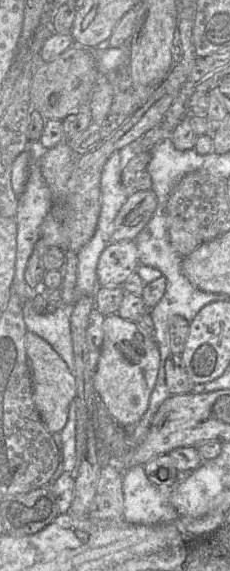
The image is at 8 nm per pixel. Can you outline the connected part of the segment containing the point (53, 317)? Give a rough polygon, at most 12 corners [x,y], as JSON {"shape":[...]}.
{"shape":[[25,300],[28,331],[61,356],[74,374],[71,307],[50,315],[32,310]]}

